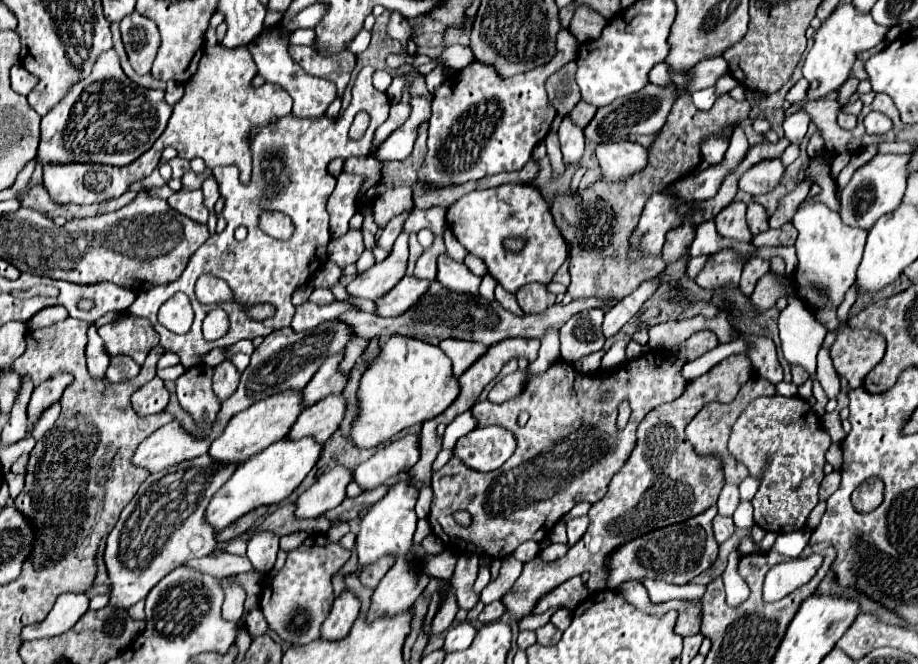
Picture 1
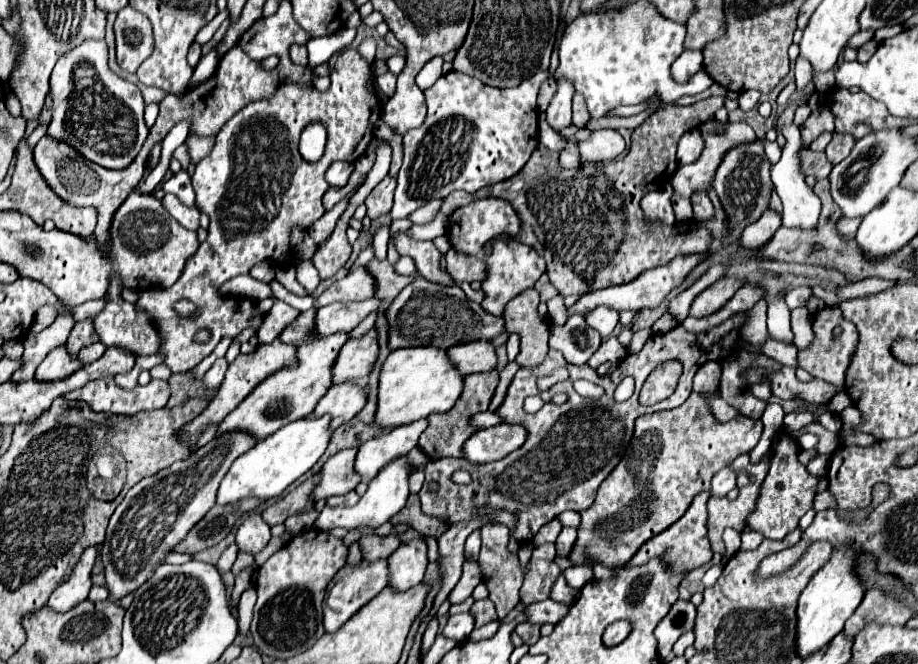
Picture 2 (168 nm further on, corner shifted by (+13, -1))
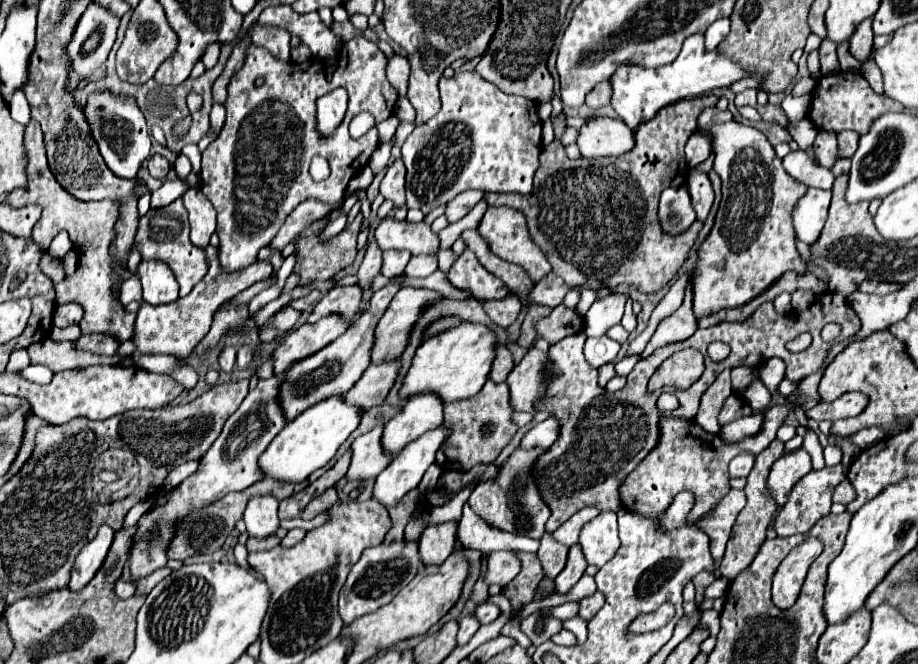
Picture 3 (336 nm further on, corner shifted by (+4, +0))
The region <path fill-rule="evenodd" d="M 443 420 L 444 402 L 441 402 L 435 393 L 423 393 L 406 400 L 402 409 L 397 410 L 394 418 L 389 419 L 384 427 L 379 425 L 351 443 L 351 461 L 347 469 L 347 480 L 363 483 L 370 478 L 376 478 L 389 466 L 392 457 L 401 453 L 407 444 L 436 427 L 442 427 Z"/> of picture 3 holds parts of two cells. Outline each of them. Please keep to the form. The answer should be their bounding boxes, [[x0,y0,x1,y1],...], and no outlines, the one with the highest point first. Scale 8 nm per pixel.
[[381,393,444,456],[346,425,392,483]]

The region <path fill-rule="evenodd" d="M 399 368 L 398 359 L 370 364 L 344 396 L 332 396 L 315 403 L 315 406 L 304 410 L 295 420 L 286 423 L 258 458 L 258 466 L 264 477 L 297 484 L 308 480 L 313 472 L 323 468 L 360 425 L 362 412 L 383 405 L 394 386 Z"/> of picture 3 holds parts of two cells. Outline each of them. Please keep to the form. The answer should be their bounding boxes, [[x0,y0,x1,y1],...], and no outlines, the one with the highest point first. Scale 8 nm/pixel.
[[345,360,400,413],[258,396,361,484]]

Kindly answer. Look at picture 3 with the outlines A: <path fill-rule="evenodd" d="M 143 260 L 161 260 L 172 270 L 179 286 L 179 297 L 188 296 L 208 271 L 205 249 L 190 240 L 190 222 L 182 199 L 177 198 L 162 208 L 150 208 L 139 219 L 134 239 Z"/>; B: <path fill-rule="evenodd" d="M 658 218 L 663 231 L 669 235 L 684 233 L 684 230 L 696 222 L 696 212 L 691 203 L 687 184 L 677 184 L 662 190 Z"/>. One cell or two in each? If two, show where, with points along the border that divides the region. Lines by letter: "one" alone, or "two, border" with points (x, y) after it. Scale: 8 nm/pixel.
A: one
B: one

